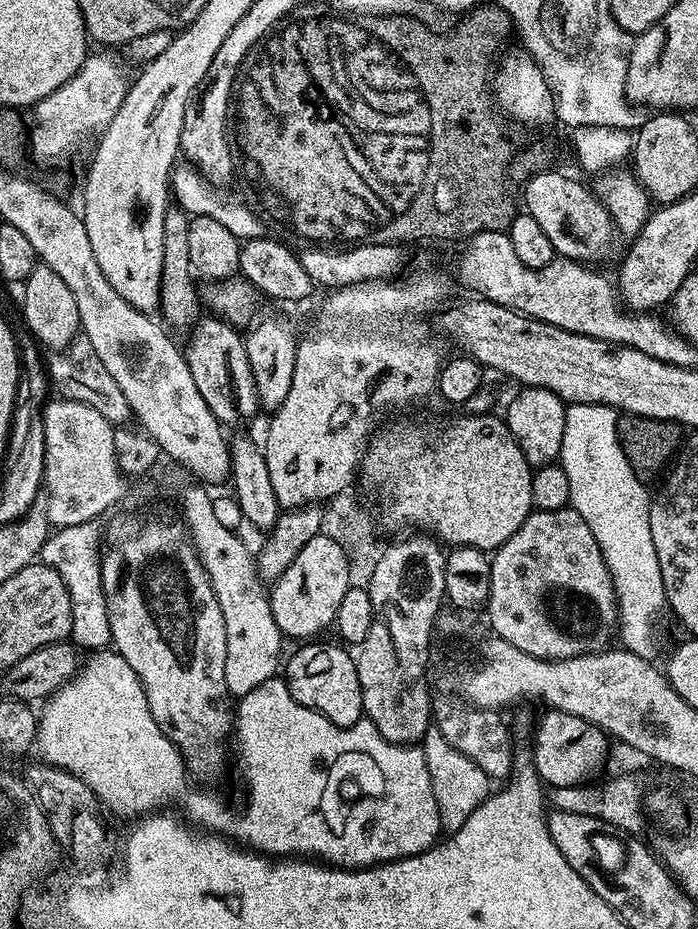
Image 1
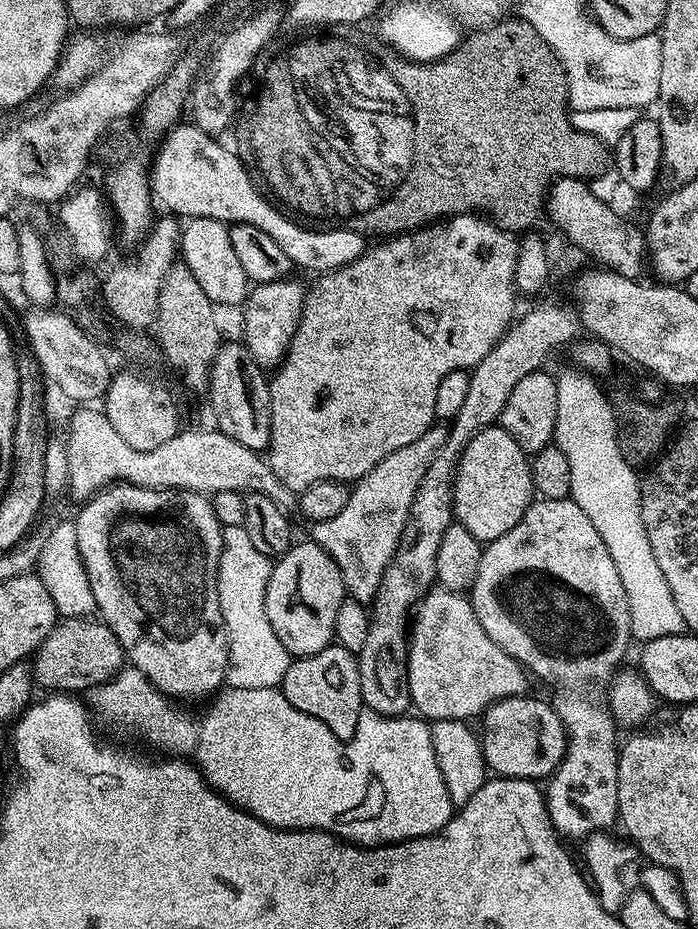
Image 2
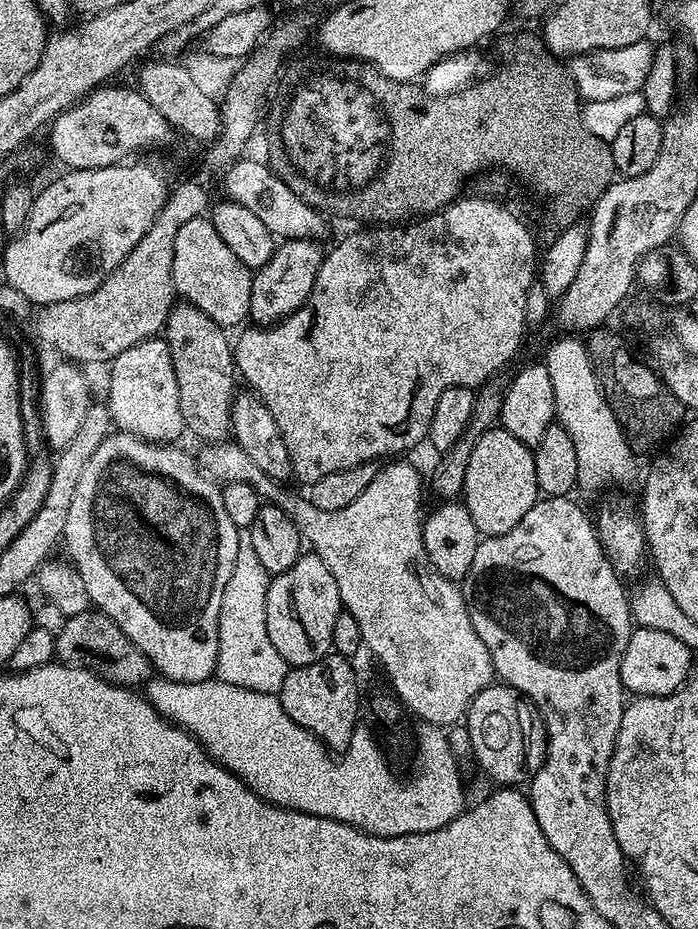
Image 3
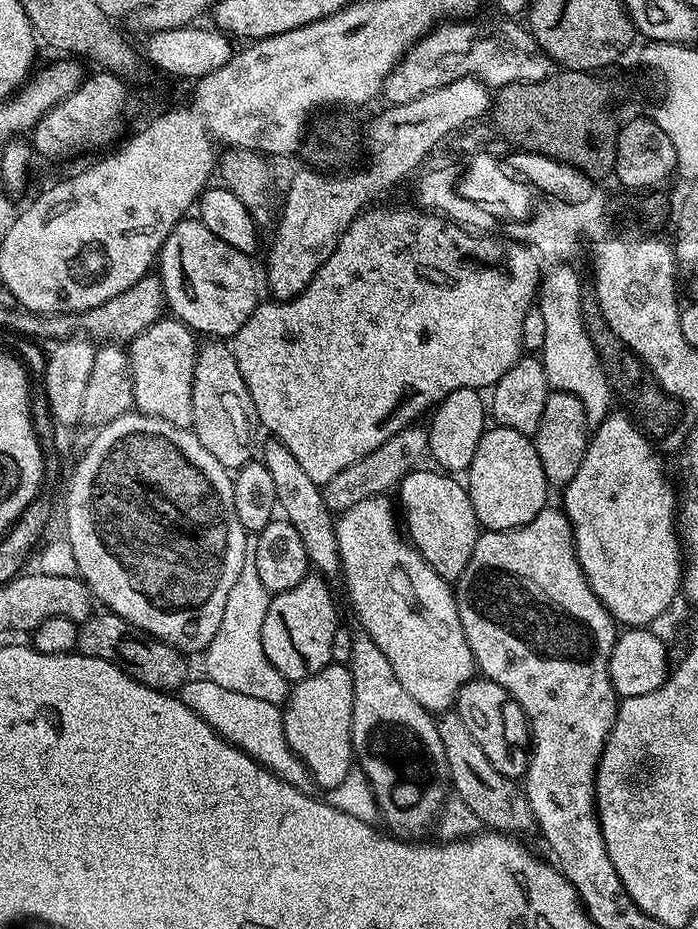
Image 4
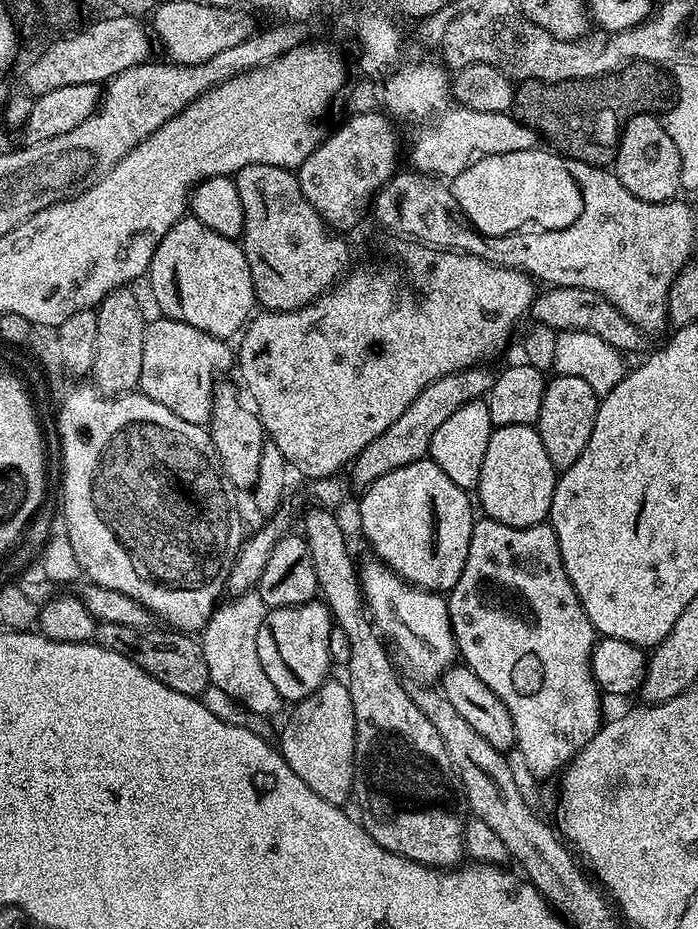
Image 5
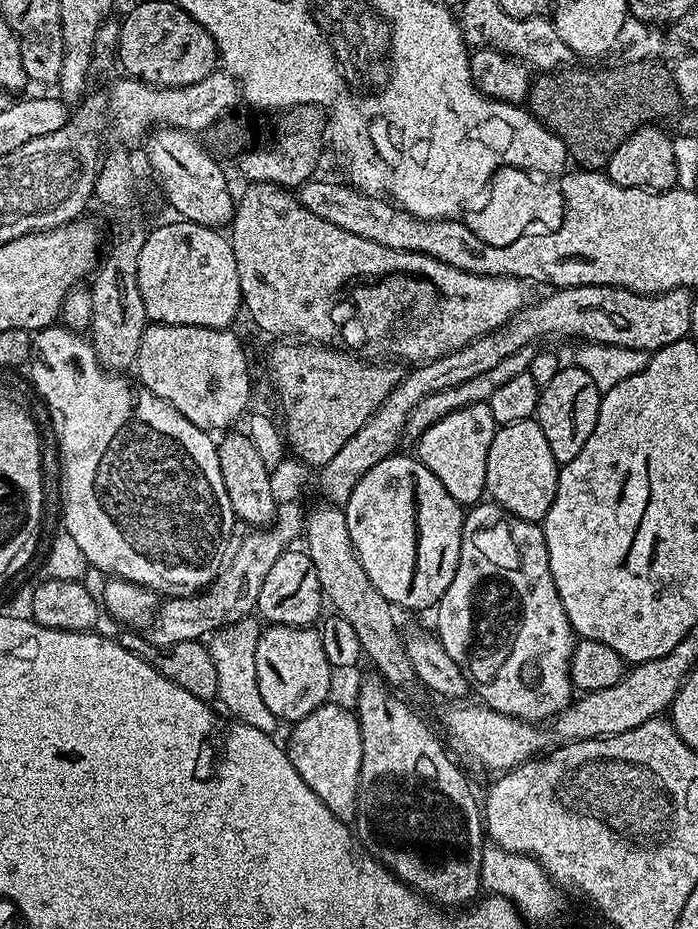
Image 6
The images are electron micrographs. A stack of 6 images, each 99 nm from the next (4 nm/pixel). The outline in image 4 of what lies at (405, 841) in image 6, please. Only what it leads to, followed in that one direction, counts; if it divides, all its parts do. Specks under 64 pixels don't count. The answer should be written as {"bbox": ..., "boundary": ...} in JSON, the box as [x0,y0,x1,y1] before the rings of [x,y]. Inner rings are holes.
{"bbox":[262,438,450,838],"boundary":[[[268,438],[264,444],[264,456],[262,462],[274,481],[276,491],[276,503],[283,519],[298,530],[298,538],[302,538],[302,546],[306,546],[309,565],[321,577],[334,578],[340,576],[340,555],[338,554],[338,538],[336,537],[336,520],[334,514],[326,506],[326,502],[320,493],[321,485],[314,483],[303,472],[302,466],[286,446],[282,446],[275,438]],[[363,630],[352,632],[350,662],[347,664],[354,678],[354,714],[352,715],[352,754],[358,770],[368,780],[370,790],[376,799],[379,819],[383,827],[397,838],[420,838],[428,827],[440,819],[440,811],[450,792],[446,750],[442,738],[438,738],[438,726],[433,713],[427,712],[398,682],[394,669],[386,654],[374,646],[374,638]]]}

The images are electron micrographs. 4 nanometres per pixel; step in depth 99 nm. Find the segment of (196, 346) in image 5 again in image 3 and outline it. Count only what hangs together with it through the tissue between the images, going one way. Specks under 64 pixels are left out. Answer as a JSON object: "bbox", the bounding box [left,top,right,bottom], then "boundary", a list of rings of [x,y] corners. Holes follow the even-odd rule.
{"bbox":[106,338,186,442],"boundary":[[[151,338],[140,341],[114,357],[110,361],[110,368],[112,368],[112,373],[108,376],[108,397],[106,397],[106,403],[112,415],[113,425],[119,431],[129,432],[132,436],[141,436],[143,440],[149,442],[176,442],[179,441],[178,438],[180,435],[185,435],[186,429],[184,427],[184,419],[182,418],[182,406],[178,406],[178,378],[174,378],[174,362],[170,356],[170,346],[167,340],[163,338]]]}

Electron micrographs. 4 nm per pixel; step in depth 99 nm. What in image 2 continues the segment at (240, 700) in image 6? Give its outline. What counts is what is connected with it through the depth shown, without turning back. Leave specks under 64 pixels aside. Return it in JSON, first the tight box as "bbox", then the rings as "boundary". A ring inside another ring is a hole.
{"bbox":[218,526,293,690],"boundary":[[[244,526],[224,529],[224,549],[218,566],[218,602],[228,639],[227,687],[238,690],[280,688],[293,656],[278,642],[270,618],[266,618],[266,586],[270,582],[273,561],[257,550]]]}

